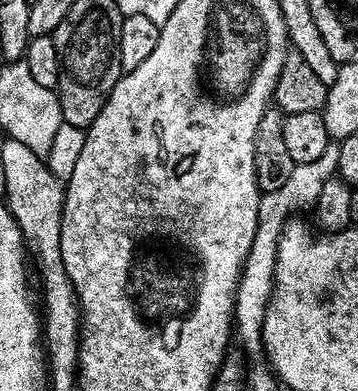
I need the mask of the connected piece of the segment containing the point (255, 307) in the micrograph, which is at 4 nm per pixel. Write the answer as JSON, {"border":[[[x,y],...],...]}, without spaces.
{"border":[[[331,143],[312,163],[294,165],[287,183],[279,187],[279,191],[262,193],[259,203],[259,219],[255,227],[255,243],[251,243],[251,251],[247,251],[245,266],[241,272],[241,282],[237,288],[237,307],[235,310],[235,333],[241,341],[253,353],[260,354],[261,328],[265,319],[265,311],[269,307],[269,300],[273,297],[273,276],[275,275],[275,263],[277,262],[277,248],[283,227],[294,216],[296,209],[304,205],[313,207],[319,199],[319,193],[323,183],[331,179],[337,173],[339,163],[339,144]]]}

